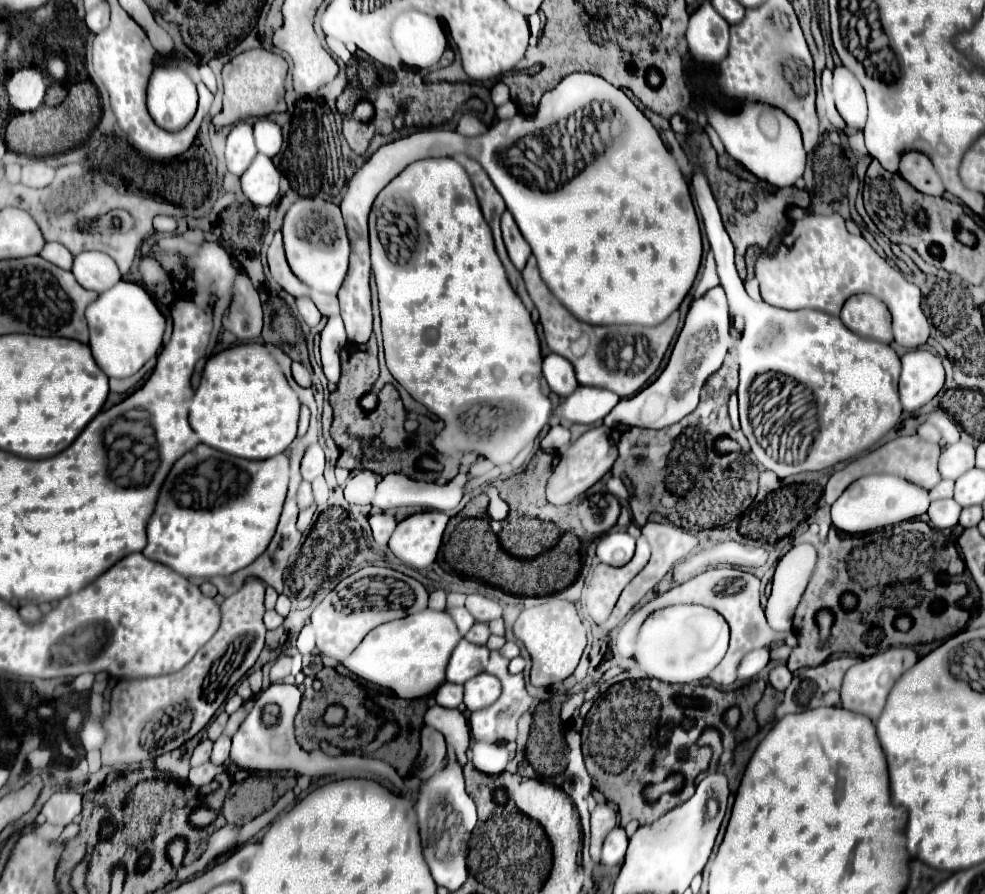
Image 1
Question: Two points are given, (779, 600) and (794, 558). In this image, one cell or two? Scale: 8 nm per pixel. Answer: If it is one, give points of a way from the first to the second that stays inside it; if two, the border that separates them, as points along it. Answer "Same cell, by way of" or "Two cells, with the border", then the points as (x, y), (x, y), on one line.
Same cell, by way of (790, 579)

